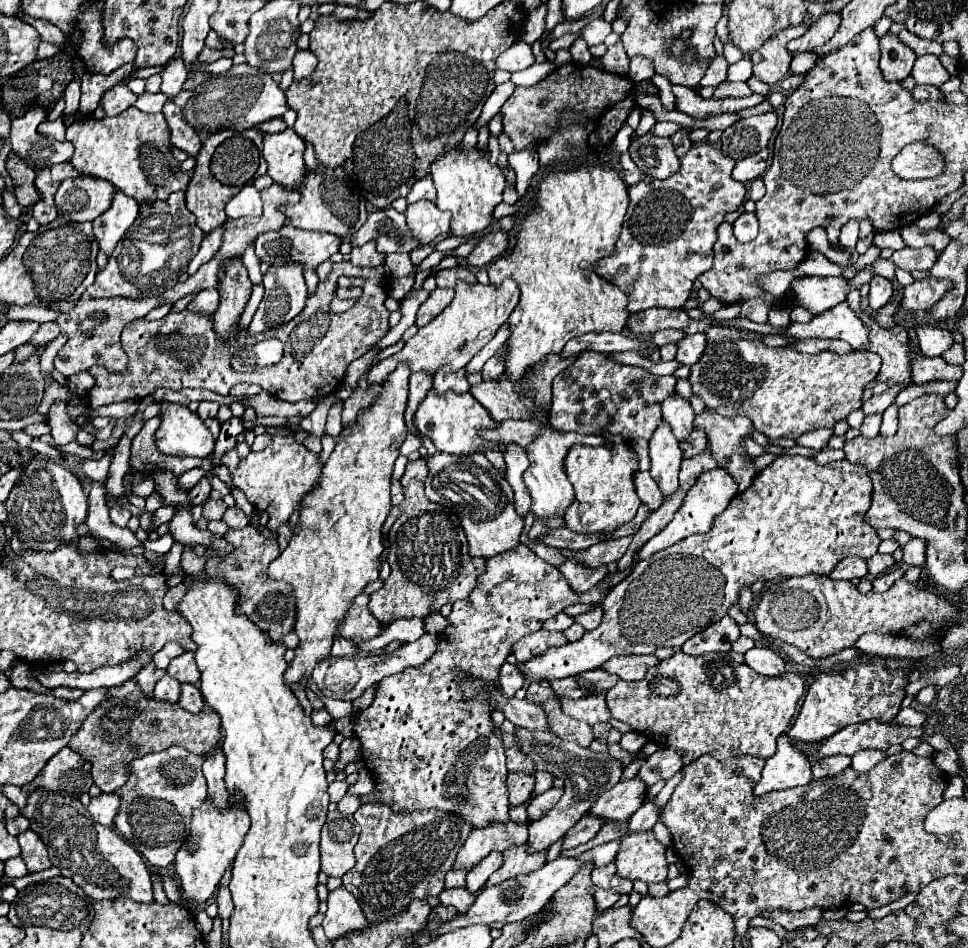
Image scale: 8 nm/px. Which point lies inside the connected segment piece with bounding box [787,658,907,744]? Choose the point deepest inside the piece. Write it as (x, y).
(864, 689)

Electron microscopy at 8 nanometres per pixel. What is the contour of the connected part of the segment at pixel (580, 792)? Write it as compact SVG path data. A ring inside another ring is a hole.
M519 728L517 738L521 738L523 742L523 752L535 758L537 768L545 768L547 772L565 780L565 788L563 788L565 794L561 796L557 806L549 810L543 818L529 822L527 850L533 854L533 852L547 850L553 842L557 842L567 832L567 828L573 826L573 822L577 822L597 802L597 798L603 792L607 792L611 786L619 782L623 768L619 762L611 758L611 754L595 754L589 748L577 746L575 742L565 742L551 732L527 732Z

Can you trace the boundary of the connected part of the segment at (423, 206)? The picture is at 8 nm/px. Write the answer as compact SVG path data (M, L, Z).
M433 202L409 204L405 216L407 216L407 226L413 232L413 238L421 244L429 244L441 234L449 232L451 214L441 212Z

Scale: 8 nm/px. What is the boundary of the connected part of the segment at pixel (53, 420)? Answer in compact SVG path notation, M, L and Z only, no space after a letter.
M54 402L49 409L49 424L51 427L51 436L57 446L65 446L77 438L79 426L71 422L67 414L67 402Z

